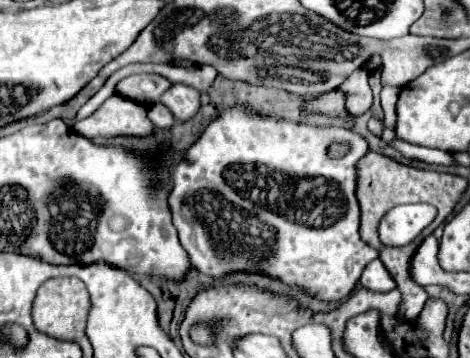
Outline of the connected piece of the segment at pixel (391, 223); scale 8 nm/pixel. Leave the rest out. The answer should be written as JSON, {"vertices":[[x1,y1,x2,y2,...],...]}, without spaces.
{"vertices":[[426,203,394,207,380,221,380,241,384,245,406,245,413,241,436,216,436,208]]}

